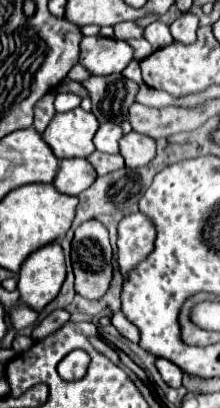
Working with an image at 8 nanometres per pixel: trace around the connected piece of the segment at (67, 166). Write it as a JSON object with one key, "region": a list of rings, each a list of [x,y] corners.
{"region":[[[80,158],[80,160],[60,160],[60,170],[58,170],[58,176],[54,178],[54,186],[62,194],[78,196],[88,186],[92,186],[96,176],[98,174],[96,174],[94,166],[86,158]]]}

